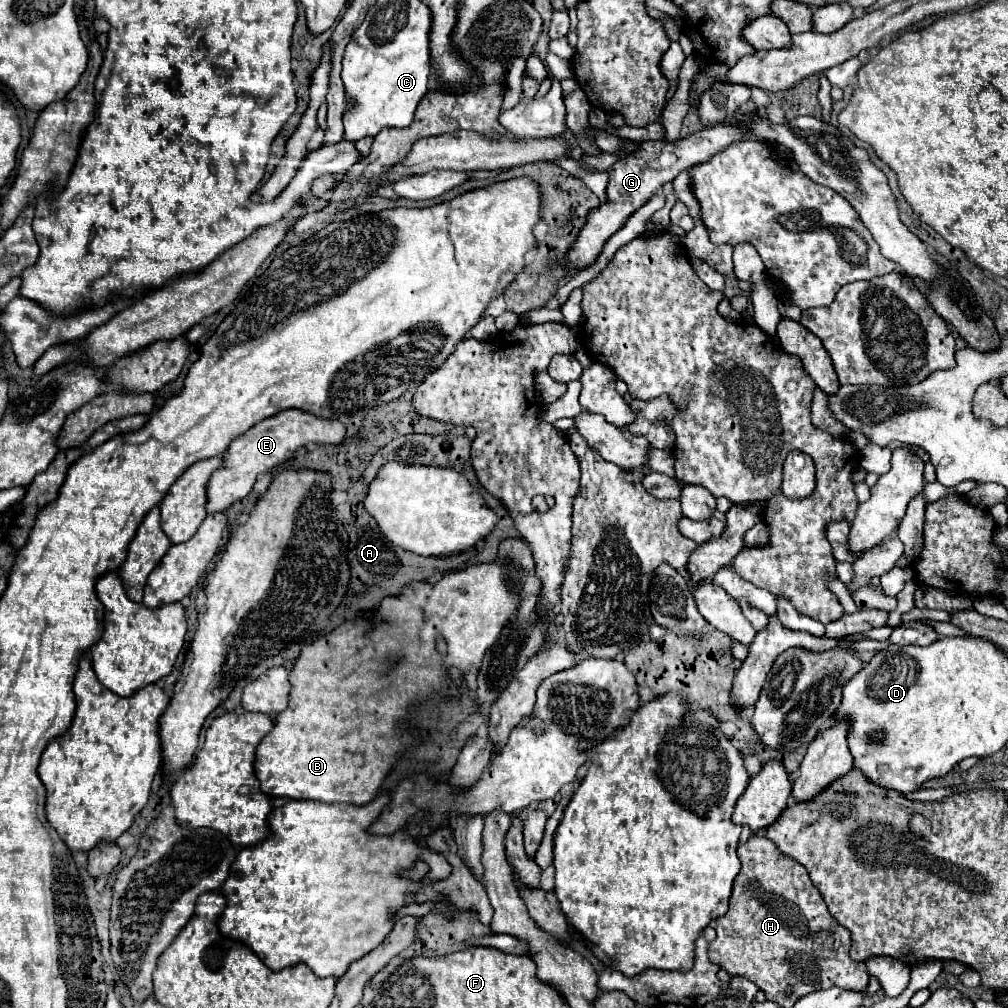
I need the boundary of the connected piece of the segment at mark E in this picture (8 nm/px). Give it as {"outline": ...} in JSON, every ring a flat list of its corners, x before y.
{"outline":[[281,410,275,416,261,420,259,424,255,424,229,444,223,456,223,466,211,474,207,482,207,504,205,504,207,514,223,512,231,504,243,500,251,492,259,472,267,472,287,462,297,448,309,442,339,444,343,438,345,438,345,426,339,420,319,418,303,410]]}

